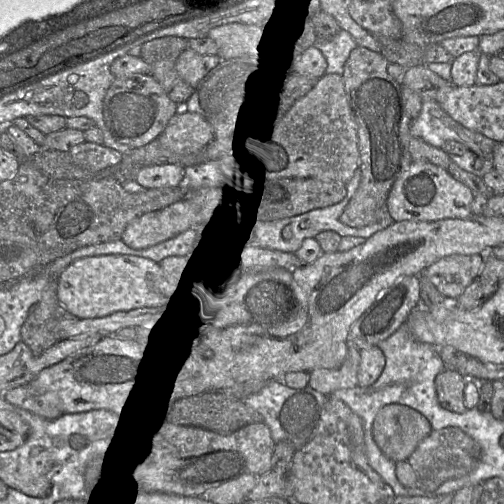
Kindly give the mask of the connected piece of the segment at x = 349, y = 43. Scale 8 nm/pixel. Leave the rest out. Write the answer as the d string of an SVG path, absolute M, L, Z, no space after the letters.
M340 30L334 37L319 40L327 58L326 73L343 74L344 65L351 51L358 45L346 30Z

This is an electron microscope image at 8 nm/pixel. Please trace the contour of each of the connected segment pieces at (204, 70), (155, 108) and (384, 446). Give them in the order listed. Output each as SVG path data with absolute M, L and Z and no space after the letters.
M185 50L175 62L175 70L184 82L194 89L220 60L218 55L199 55L192 50Z
M151 74L115 78L103 100L103 118L113 137L131 149L140 148L157 139L169 120L179 111Z
M404 404L383 406L375 416L372 436L380 450L394 462L406 461L433 428L419 411Z

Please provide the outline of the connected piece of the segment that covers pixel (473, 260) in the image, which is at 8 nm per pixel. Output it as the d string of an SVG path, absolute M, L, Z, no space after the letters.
M451 255L436 261L421 274L450 301L455 301L478 277L486 255Z

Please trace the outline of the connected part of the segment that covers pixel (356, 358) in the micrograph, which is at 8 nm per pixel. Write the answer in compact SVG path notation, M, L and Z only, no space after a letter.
M349 345L346 359L339 367L319 368L308 372L307 386L323 395L331 395L339 389L353 388L358 385L360 361L359 350Z

